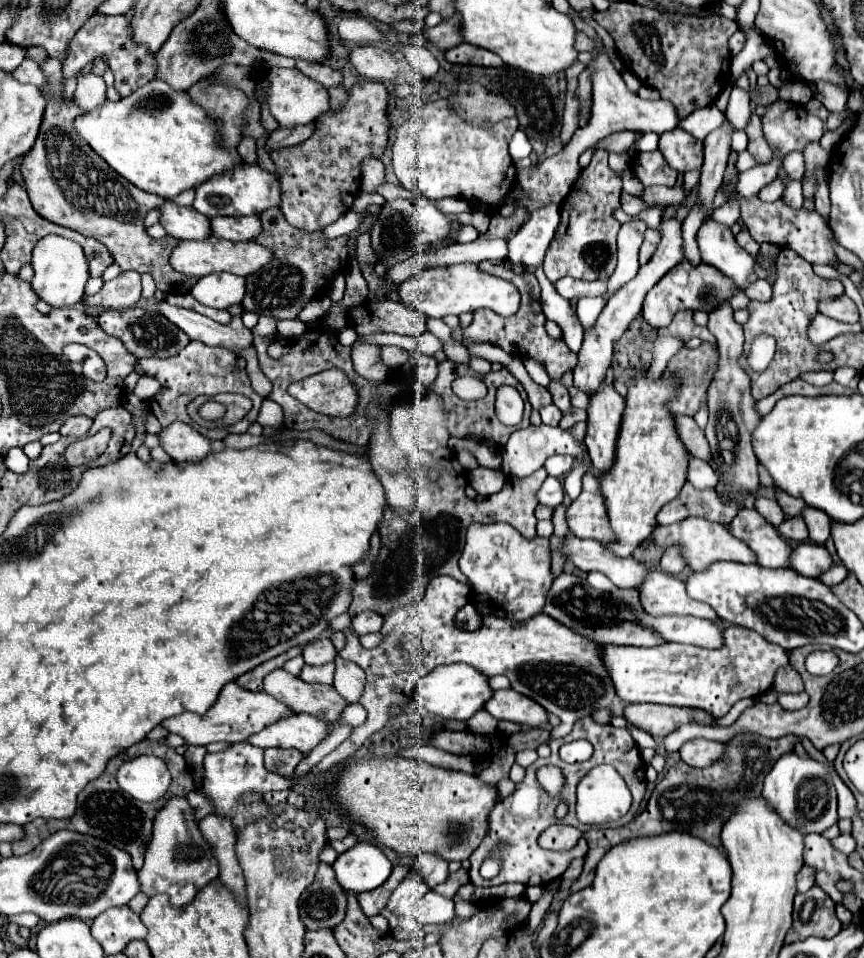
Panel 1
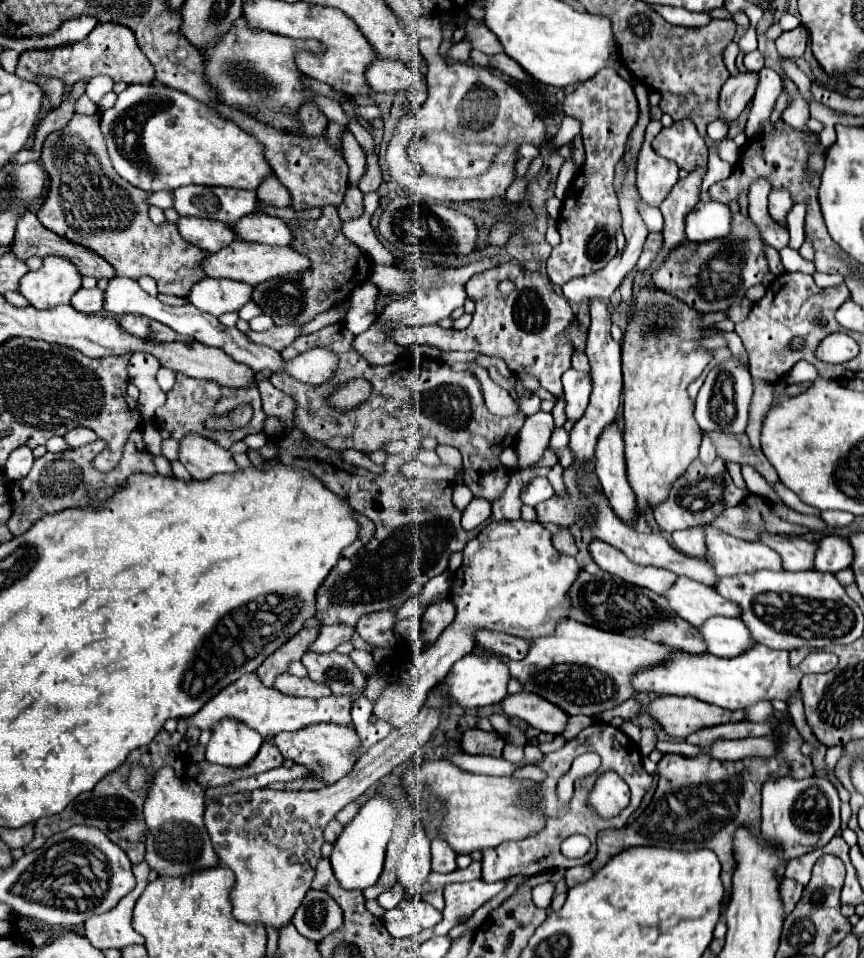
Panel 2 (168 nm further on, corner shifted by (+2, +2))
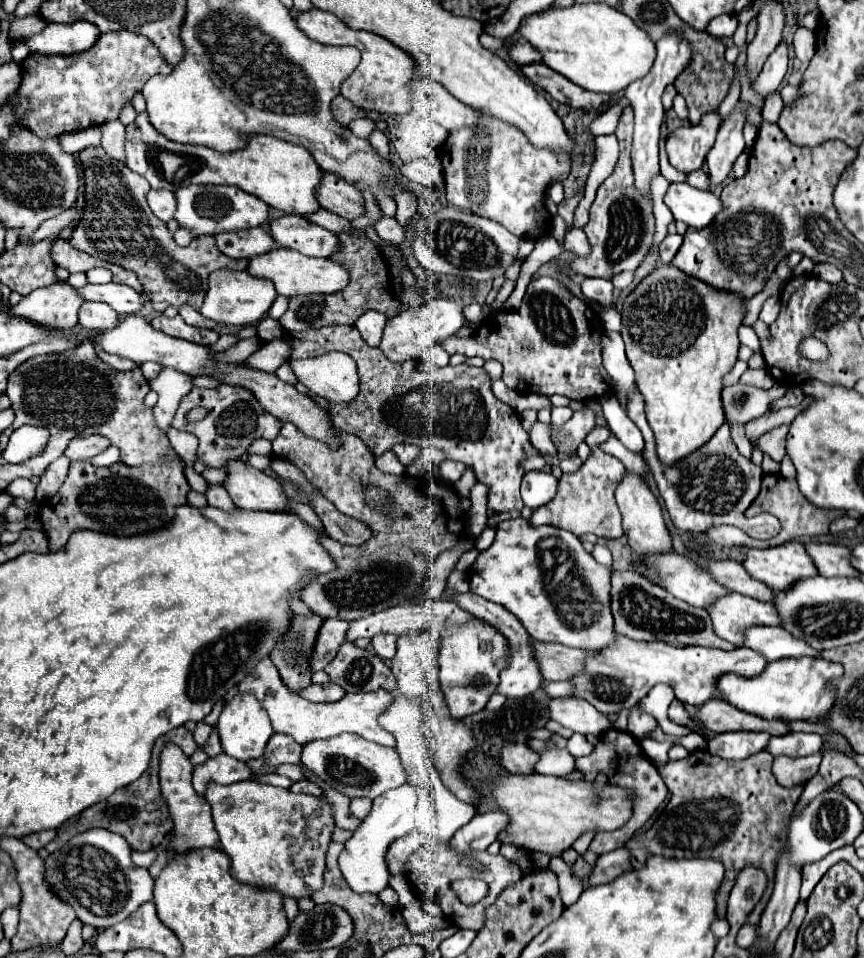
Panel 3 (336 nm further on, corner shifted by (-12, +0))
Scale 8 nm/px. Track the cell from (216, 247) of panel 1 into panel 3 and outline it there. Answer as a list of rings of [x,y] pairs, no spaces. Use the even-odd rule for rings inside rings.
[[[271,249],[271,253],[255,255],[249,259],[247,273],[259,279],[273,281],[277,295],[285,295],[285,297],[309,295],[309,293],[335,293],[341,291],[349,279],[347,269],[339,267],[339,263],[333,263],[331,259],[307,257],[303,253],[297,253],[295,249]]]

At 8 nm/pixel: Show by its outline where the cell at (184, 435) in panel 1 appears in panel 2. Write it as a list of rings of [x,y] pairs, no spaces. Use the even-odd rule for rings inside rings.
[[[185,437],[181,441],[181,457],[179,461],[189,469],[189,473],[197,481],[205,481],[213,475],[221,473],[237,473],[239,467],[233,461],[233,455],[219,447],[217,443],[205,439],[205,437]]]

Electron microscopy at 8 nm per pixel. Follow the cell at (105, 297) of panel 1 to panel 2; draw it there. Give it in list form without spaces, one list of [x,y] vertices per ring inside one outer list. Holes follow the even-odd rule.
[[[79,289],[73,297],[71,297],[71,305],[85,315],[93,315],[93,313],[101,313],[101,289]]]

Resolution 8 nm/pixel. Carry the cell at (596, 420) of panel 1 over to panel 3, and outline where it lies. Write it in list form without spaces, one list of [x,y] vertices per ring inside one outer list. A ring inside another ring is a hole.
[[[625,471],[625,477],[621,479],[621,483],[615,491],[615,499],[617,499],[617,505],[621,509],[623,531],[625,531],[629,545],[633,547],[635,559],[645,557],[647,553],[667,553],[671,549],[671,537],[669,537],[667,527],[665,527],[661,507],[659,507],[655,495],[651,493],[651,489],[647,487],[647,483],[637,473]]]

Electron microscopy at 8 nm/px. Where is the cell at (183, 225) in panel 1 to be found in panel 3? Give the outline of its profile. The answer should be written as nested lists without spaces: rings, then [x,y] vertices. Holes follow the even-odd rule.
[[[257,227],[257,229],[243,229],[243,231],[223,231],[215,235],[219,251],[223,251],[229,257],[235,259],[251,259],[253,255],[261,255],[265,251],[271,251],[275,245],[273,237]]]

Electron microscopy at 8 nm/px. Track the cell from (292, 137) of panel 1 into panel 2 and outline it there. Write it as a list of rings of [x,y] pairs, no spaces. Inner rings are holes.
[[[305,103],[299,111],[299,121],[301,121],[301,129],[303,135],[307,137],[315,137],[315,135],[325,135],[327,123],[329,119],[321,113],[321,109],[313,103]]]

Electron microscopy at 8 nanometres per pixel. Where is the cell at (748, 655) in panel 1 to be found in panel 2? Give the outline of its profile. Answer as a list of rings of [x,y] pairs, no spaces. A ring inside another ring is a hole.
[[[753,645],[749,651],[733,657],[723,659],[717,655],[701,653],[675,653],[667,663],[641,671],[633,677],[633,687],[643,693],[657,693],[657,695],[693,695],[705,703],[719,705],[723,709],[747,709],[759,701],[789,701],[793,693],[799,691],[799,681],[807,673],[827,673],[837,665],[837,655],[833,653],[811,653],[807,655],[797,667],[789,665],[787,651],[773,651],[765,645]]]

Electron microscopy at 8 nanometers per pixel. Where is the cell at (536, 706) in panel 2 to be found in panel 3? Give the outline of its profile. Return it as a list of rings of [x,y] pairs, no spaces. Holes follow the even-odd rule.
[[[559,697],[551,699],[549,715],[559,725],[581,735],[601,735],[611,729],[607,715],[599,713],[591,703],[577,697]]]

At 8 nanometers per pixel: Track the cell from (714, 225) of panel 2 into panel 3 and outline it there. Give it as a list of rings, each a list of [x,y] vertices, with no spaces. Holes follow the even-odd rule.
[[[685,183],[669,185],[665,205],[673,211],[677,221],[683,221],[693,229],[707,227],[715,219],[715,215],[723,209],[719,197],[715,197],[709,191],[689,187]]]

